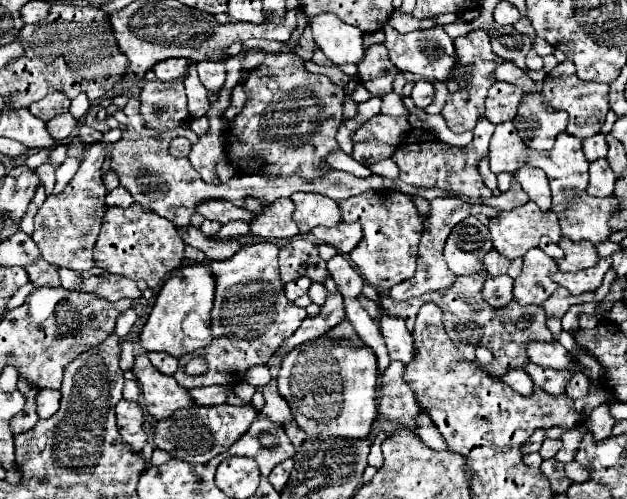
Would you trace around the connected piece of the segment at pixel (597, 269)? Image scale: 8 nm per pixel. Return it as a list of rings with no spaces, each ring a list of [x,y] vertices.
[[[603,257],[603,259],[599,259],[597,265],[583,269],[583,271],[575,271],[575,273],[557,271],[553,275],[553,279],[561,287],[569,289],[573,295],[579,295],[579,293],[585,293],[585,291],[595,291],[601,285],[603,275],[607,273],[609,267],[611,267],[611,257]]]

